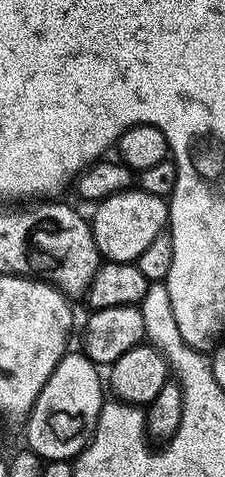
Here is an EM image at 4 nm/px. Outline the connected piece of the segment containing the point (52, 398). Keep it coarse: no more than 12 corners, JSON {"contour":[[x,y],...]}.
{"contour":[[87,355],[58,361],[26,419],[40,458],[75,460],[105,410]]}

